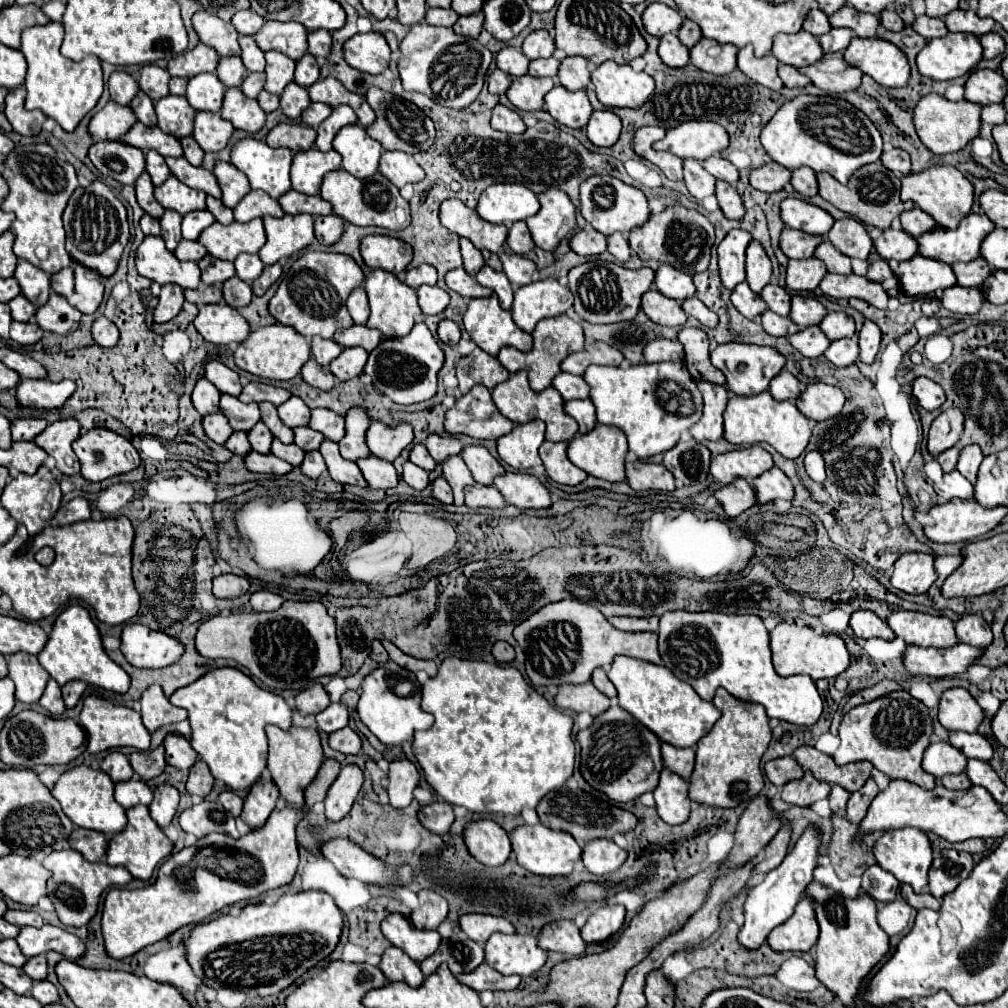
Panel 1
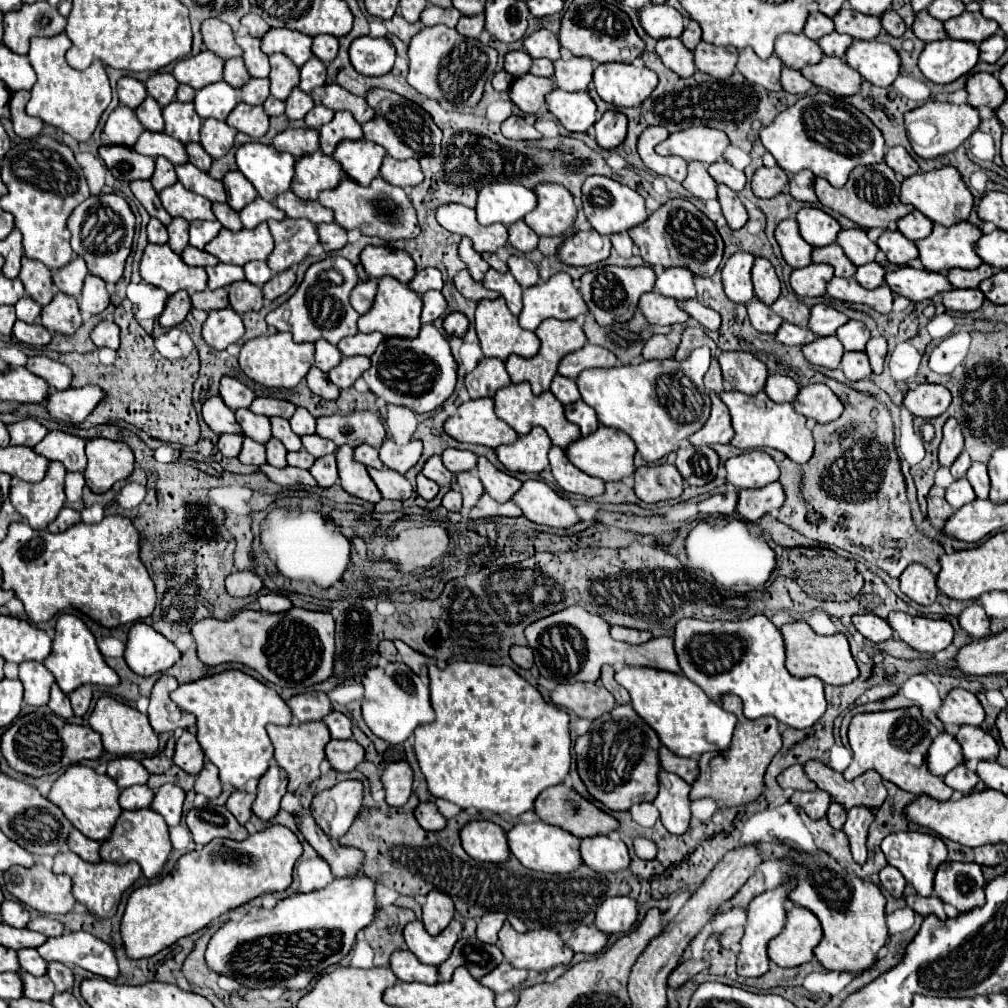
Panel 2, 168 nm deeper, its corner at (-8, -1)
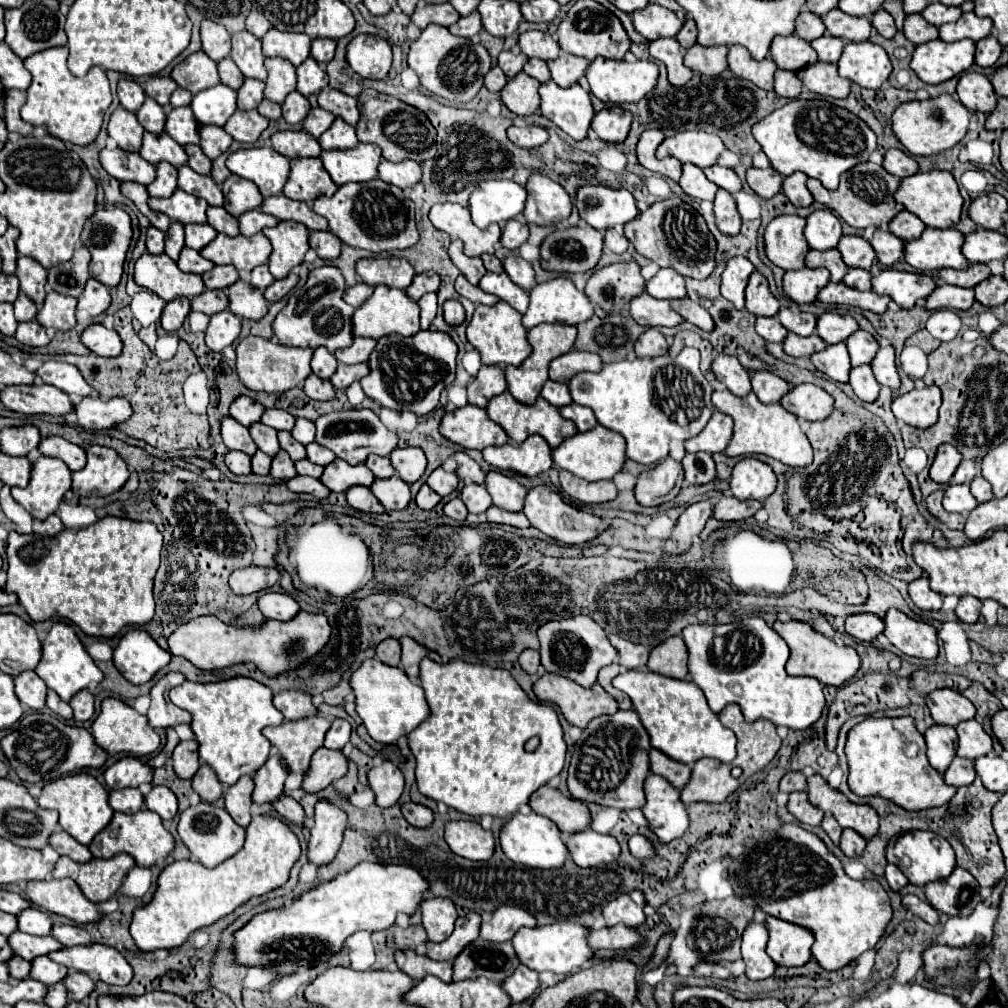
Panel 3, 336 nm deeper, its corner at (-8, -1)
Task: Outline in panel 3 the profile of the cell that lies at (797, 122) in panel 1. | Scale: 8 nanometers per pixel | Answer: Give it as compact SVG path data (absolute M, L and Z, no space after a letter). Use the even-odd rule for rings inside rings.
M819 98L817 100L793 100L793 102L785 104L783 108L775 110L773 114L769 114L761 122L757 122L753 126L753 136L761 144L763 152L767 154L771 166L777 172L781 172L783 176L789 176L789 174L801 170L809 178L817 178L829 190L837 188L839 176L843 172L847 172L855 164L867 162L869 154L873 150L877 150L877 136L873 134L873 130L865 122L859 120L859 116L855 116L853 112L839 108L827 100L819 100Z

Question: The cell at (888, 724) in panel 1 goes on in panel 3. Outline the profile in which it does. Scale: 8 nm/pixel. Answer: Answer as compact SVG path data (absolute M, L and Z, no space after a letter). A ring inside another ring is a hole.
M867 716L863 722L853 726L847 734L845 754L849 760L849 788L857 796L879 794L905 810L921 810L947 804L957 788L947 786L943 776L935 772L925 756L923 734L915 728L915 720L905 718L875 718ZM905 740L913 740L919 746L919 754L909 758L905 754Z

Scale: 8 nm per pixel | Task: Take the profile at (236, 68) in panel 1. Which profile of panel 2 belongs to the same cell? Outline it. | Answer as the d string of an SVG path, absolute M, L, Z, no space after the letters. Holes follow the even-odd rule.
M229 58L225 60L225 70L223 70L223 80L231 84L233 88L243 88L249 82L249 72L245 72L245 64L241 58Z

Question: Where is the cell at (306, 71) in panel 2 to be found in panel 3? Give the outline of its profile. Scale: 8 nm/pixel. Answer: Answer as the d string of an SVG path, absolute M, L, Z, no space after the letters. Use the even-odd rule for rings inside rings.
M311 56L297 68L297 90L303 96L319 94L327 86L325 70Z

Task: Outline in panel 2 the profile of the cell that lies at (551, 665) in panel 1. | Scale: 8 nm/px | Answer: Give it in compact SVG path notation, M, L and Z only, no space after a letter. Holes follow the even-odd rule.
M571 606L567 610L561 610L557 614L551 614L549 618L541 618L525 628L525 636L529 640L529 648L535 654L535 664L543 678L553 680L557 684L565 682L597 682L599 670L603 664L621 664L621 666L647 666L657 668L665 672L681 674L677 654L673 648L673 638L659 636L651 638L643 646L631 646L621 644L617 640L611 640L609 636L609 624L583 610L581 606Z

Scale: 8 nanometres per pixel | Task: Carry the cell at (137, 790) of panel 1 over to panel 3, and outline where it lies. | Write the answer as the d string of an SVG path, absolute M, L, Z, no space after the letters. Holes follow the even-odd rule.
M123 788L123 790L113 790L109 794L109 804L115 812L123 814L135 814L143 808L143 794L139 788Z

